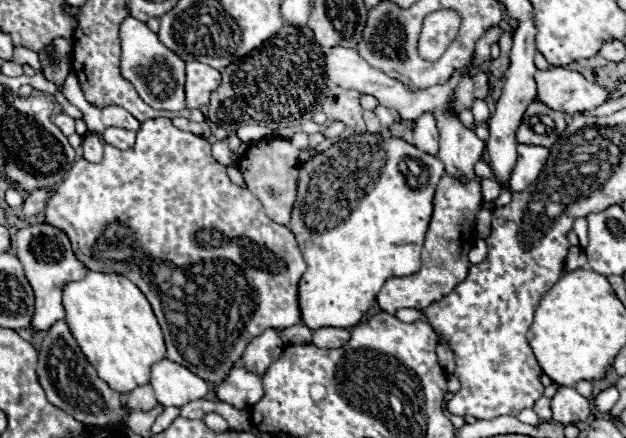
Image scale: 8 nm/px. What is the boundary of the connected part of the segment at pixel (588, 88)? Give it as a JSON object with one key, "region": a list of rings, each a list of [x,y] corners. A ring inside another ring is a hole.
{"region":[[[561,66],[537,70],[535,80],[539,88],[537,98],[543,104],[549,104],[549,108],[565,114],[597,108],[609,98],[609,92],[605,92],[601,86],[587,82],[579,72]]]}

